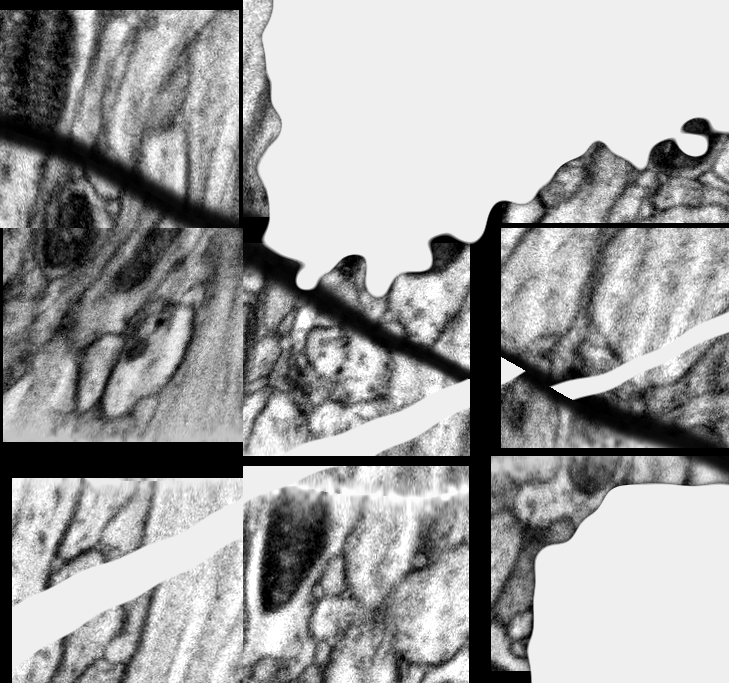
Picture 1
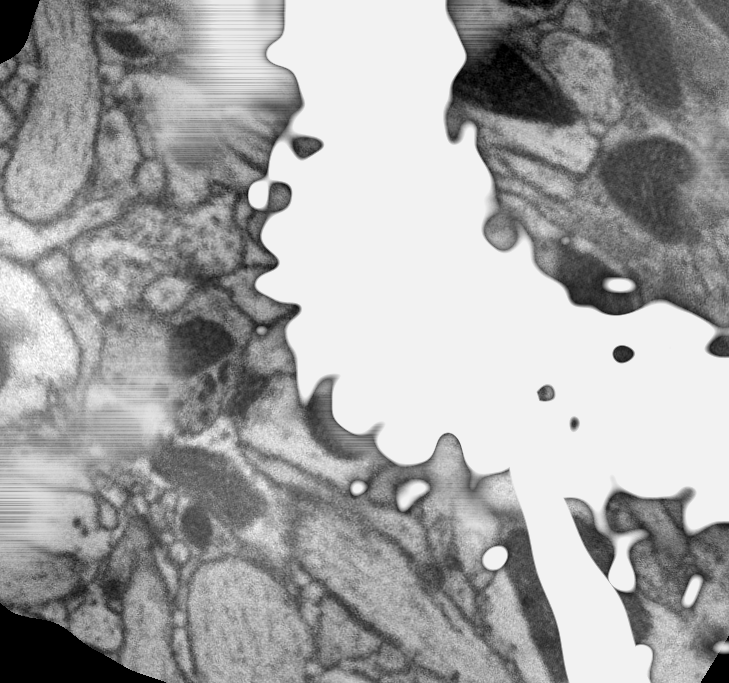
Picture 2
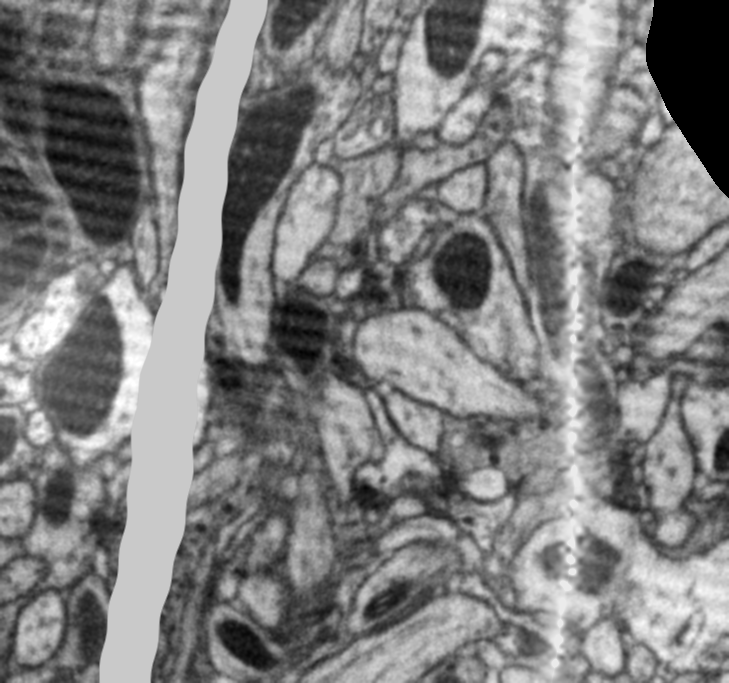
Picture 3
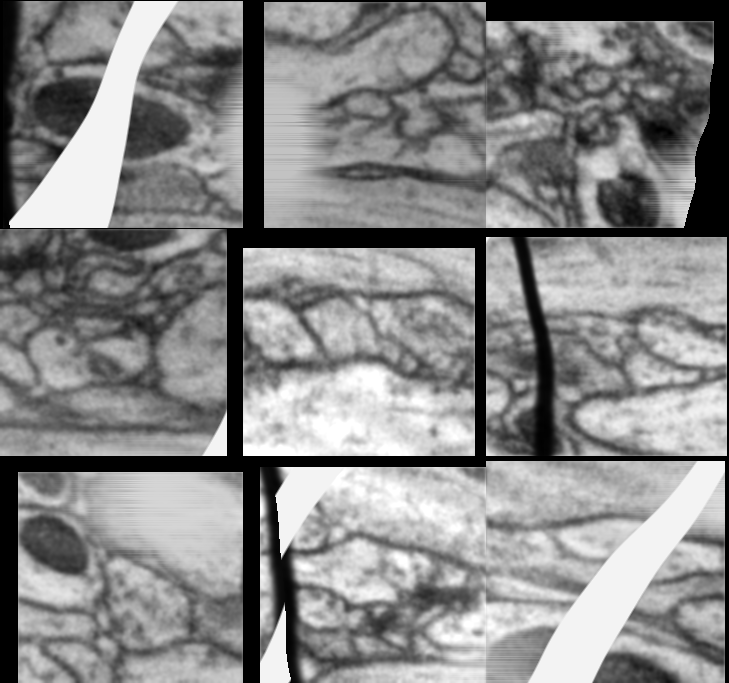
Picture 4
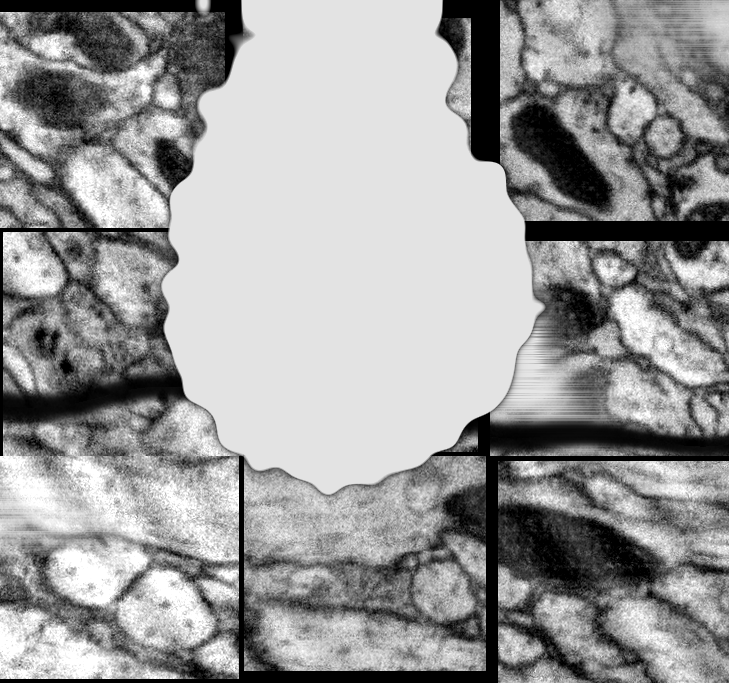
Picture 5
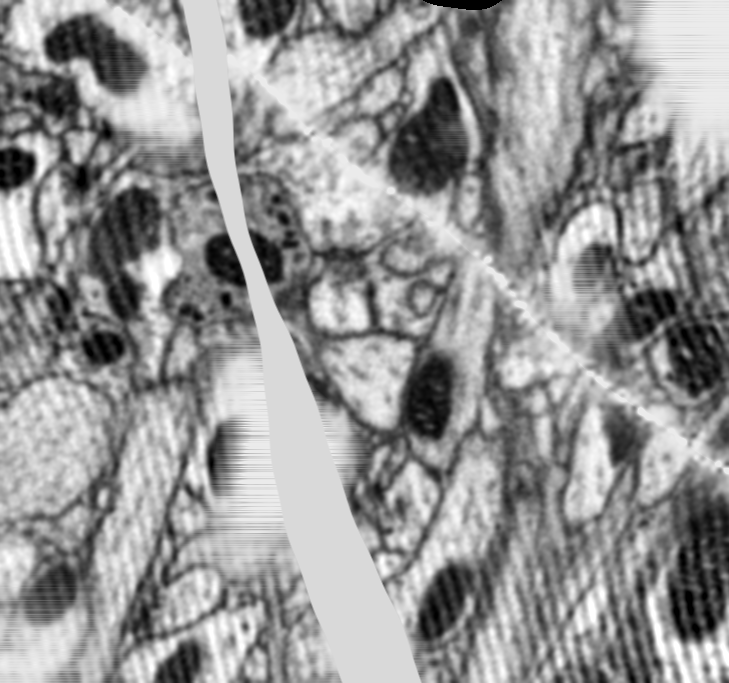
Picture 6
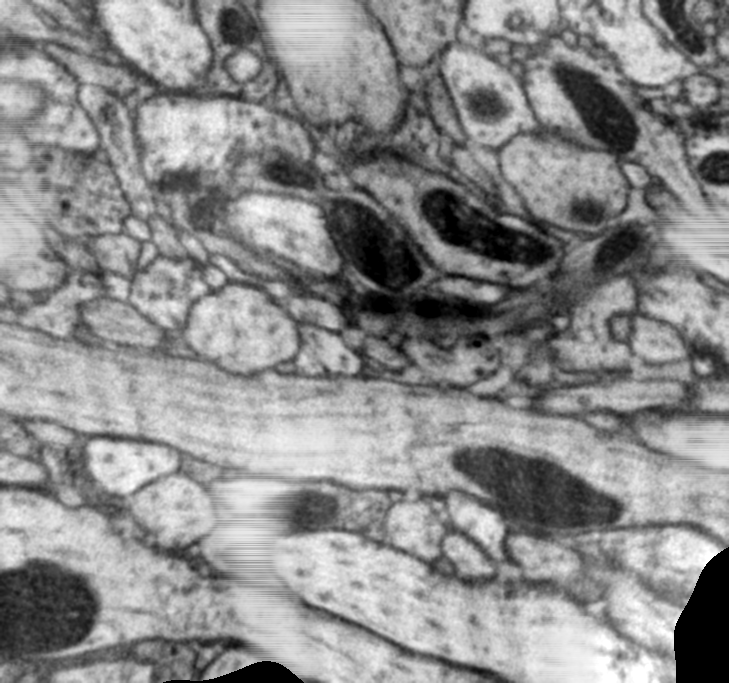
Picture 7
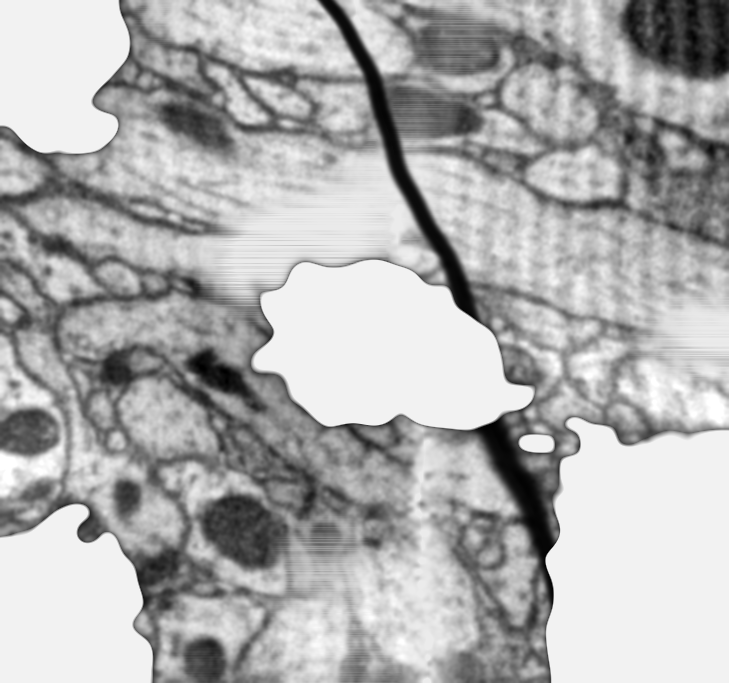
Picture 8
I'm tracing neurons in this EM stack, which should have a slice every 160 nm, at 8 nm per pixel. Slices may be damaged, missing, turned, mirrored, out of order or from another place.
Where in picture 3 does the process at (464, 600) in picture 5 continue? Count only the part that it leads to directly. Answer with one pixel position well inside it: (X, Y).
(12, 513)

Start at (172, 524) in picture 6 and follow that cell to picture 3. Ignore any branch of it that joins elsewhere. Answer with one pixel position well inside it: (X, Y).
(465, 193)

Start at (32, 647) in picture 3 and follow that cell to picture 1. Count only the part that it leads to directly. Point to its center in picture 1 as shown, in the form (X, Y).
(99, 501)

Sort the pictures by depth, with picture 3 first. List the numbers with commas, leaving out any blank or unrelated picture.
3, 2, 6, 1, 4, 8, 7, 5

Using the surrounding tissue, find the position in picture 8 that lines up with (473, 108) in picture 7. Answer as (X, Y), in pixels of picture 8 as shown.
(256, 523)

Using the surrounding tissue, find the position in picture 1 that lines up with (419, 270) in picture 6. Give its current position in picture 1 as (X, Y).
(318, 364)

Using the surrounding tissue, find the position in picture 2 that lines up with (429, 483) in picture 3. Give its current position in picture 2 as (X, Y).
(201, 253)

